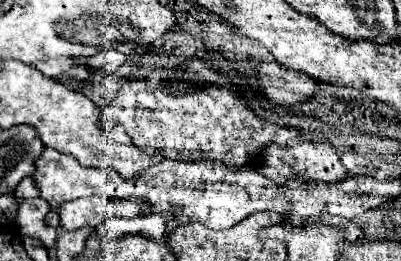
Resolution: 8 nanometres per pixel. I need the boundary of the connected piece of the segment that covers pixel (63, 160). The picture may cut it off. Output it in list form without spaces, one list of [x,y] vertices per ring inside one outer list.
[[[44,147],[40,159],[36,161],[36,171],[34,171],[34,185],[40,191],[40,197],[48,201],[50,211],[58,213],[60,205],[66,201],[74,201],[80,197],[104,197],[112,189],[112,175],[106,169],[100,167],[82,167],[76,163],[72,157],[58,153],[56,149]]]

